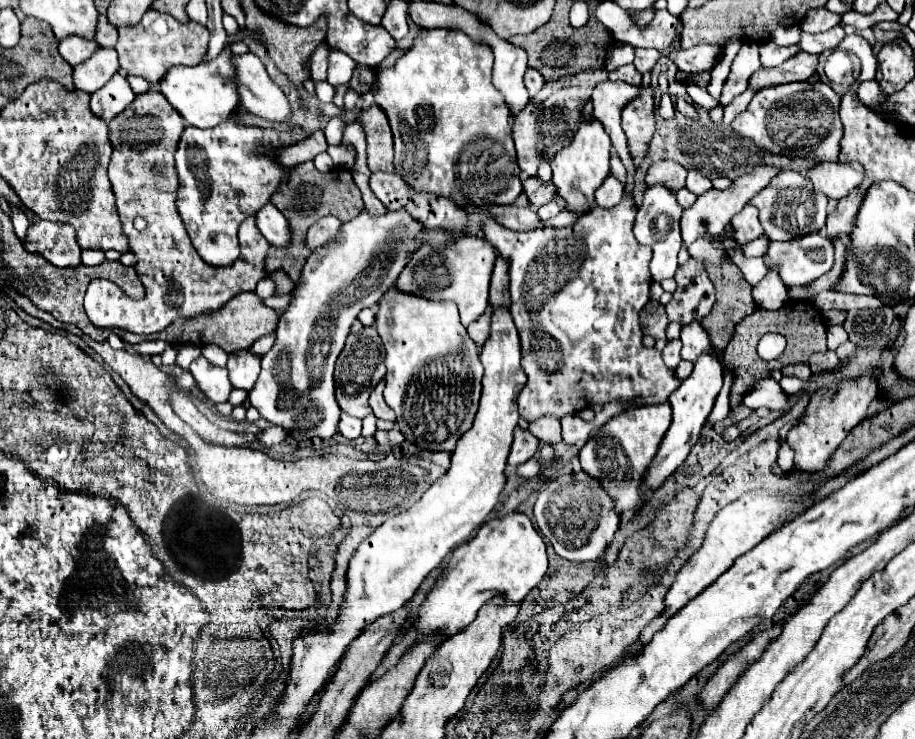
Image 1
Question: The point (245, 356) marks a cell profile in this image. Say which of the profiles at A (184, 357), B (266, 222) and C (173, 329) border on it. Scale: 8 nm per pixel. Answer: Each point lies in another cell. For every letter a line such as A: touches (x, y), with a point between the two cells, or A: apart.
A: apart
B: apart
C: touches (238, 350)

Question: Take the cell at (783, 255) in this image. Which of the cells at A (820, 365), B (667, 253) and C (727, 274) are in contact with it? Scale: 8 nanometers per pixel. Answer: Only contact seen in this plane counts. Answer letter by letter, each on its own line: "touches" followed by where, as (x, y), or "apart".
A: apart
B: apart
C: apart

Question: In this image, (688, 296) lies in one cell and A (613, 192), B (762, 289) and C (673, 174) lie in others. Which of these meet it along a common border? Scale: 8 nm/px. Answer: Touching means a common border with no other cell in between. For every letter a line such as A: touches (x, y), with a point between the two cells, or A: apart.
A: apart
B: apart
C: apart

